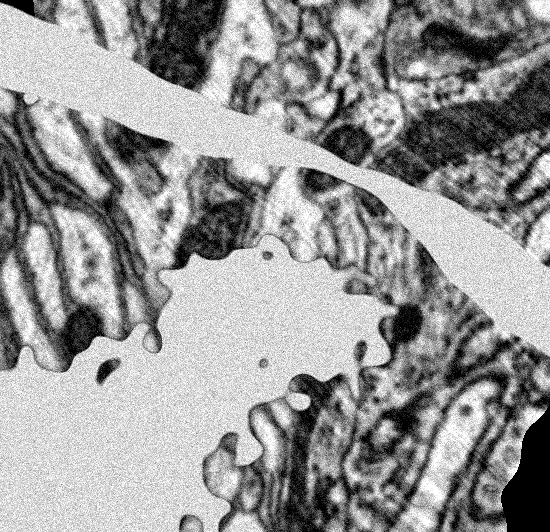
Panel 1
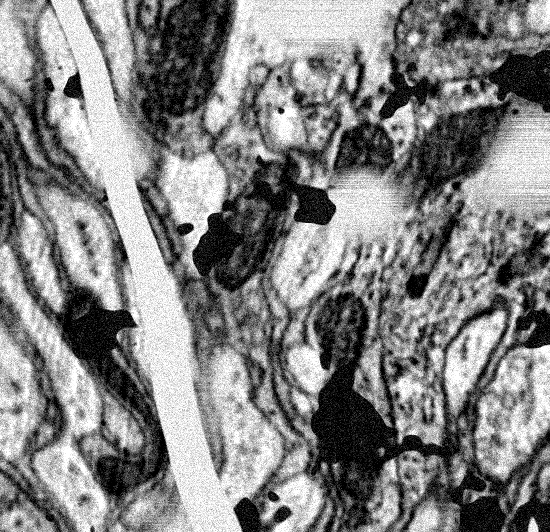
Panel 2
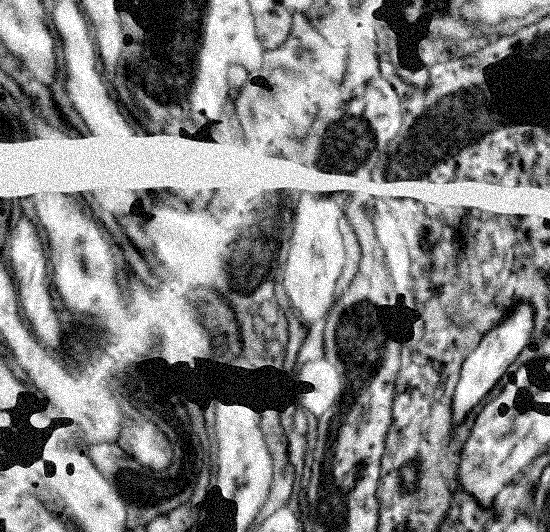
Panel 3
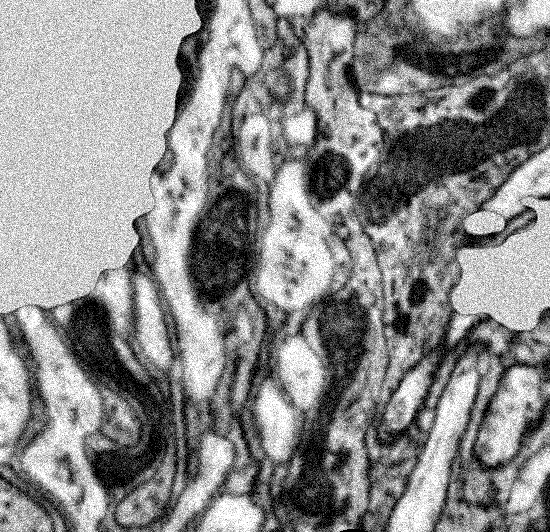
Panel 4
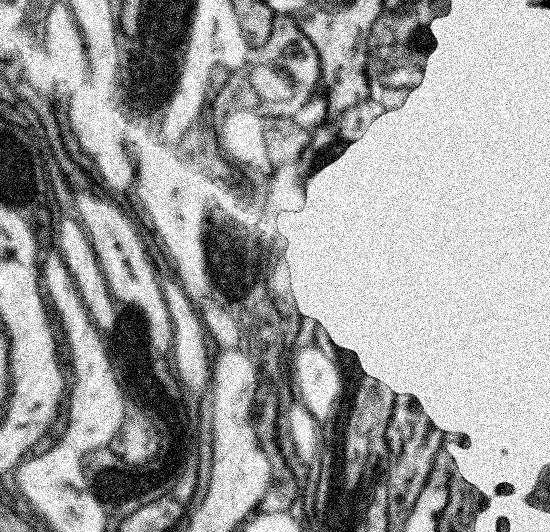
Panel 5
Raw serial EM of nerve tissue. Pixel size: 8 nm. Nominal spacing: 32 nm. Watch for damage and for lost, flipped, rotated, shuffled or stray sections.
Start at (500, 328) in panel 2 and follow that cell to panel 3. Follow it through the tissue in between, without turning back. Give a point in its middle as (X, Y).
(496, 353)

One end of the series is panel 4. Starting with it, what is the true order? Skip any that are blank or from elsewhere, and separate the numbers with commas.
4, 1, 5, 2, 3

